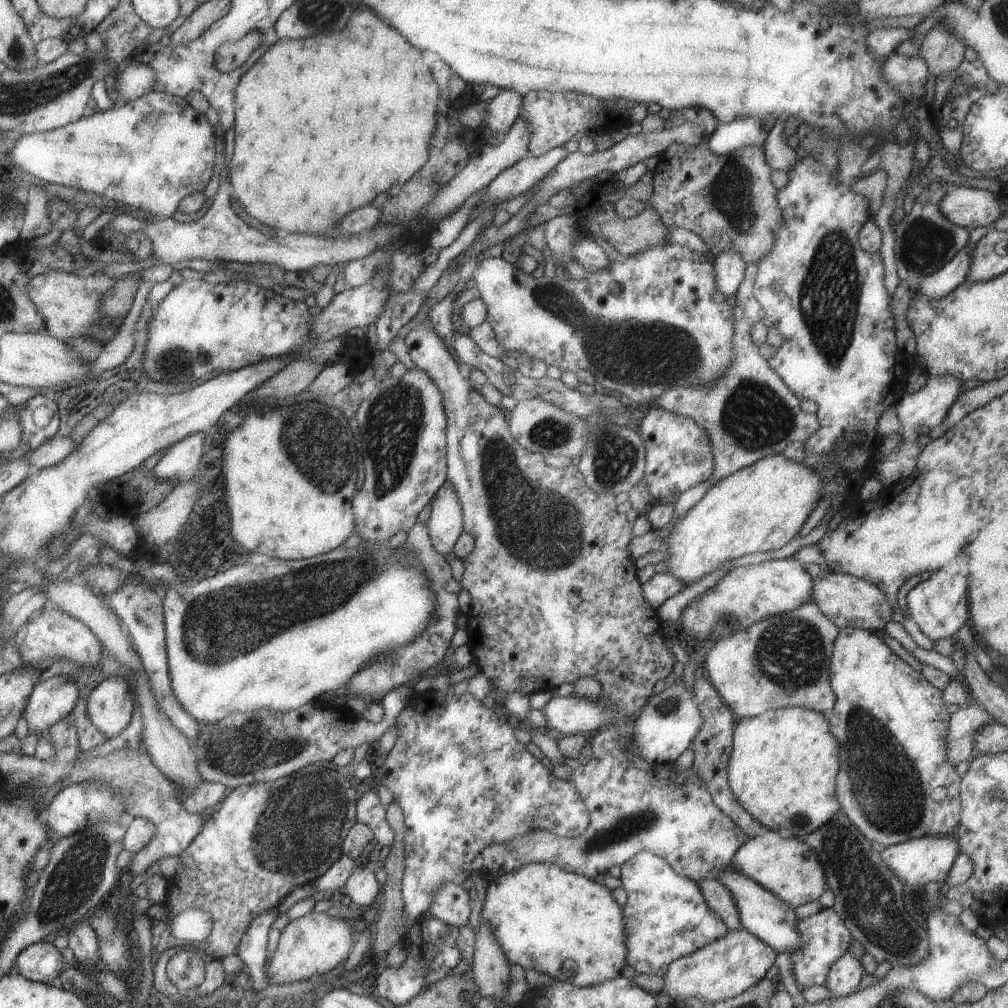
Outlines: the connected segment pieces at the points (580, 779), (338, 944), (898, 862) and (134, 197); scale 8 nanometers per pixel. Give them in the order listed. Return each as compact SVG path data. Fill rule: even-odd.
M615 730L599 731L598 734L595 734L589 746L591 746L591 758L589 762L583 766L578 766L575 770L570 770L569 778L567 779L571 782L571 784L573 784L575 791L579 794L579 799L583 802L583 805L588 811L589 825L585 828L585 830L583 830L583 833L579 834L579 836L575 838L563 838L553 836L553 834L543 832L543 830L533 830L533 832L527 832L527 836L523 834L523 836L513 838L513 840L503 842L503 844L490 844L483 848L483 850L479 852L479 855L475 856L475 859L471 862L472 872L475 872L475 874L480 875L481 877L485 876L485 878L487 878L489 874L491 874L491 876L500 876L501 874L506 873L509 874L509 872L513 872L513 870L517 870L517 868L521 868L521 866L525 866L525 864L547 863L557 866L560 870L594 879L600 874L605 874L610 867L614 865L620 866L623 862L629 860L631 856L634 856L637 852L642 852L643 850L651 852L651 854L655 854L655 856L659 856L659 858L663 858L663 861L667 862L667 864L671 866L671 869L675 872L675 874L685 876L685 878L691 878L691 880L695 880L695 882L699 882L699 880L716 879L717 874L719 874L721 870L725 870L725 868L730 865L735 852L737 852L747 838L745 834L743 834L743 831L739 827L736 827L735 824L732 823L732 820L713 804L705 785L696 776L696 773L692 771L692 768L681 770L679 766L675 767L673 763L668 763L654 765L654 768L647 772L644 770L641 771L635 768L635 766L631 766L631 764L625 760L623 752L619 752L619 748L617 748L617 733Z
M311 911L309 914L291 920L280 930L277 948L269 962L269 981L276 985L284 985L296 980L307 980L313 976L326 976L347 955L355 944L358 928L350 920L339 920L325 912Z
M923 835L885 847L879 852L885 868L903 884L904 889L921 888L929 882L942 884L958 854L958 842L953 835Z
M149 91L139 98L131 102L124 102L122 104L114 104L114 107L101 112L96 110L91 116L87 118L82 117L75 122L67 124L63 127L55 128L46 132L21 134L15 137L15 142L9 150L9 156L13 158L13 164L15 168L21 168L21 172L24 172L27 176L33 176L37 180L45 184L62 185L80 190L89 190L96 195L99 195L107 200L113 200L123 205L132 207L133 209L140 209L150 214L156 215L158 218L171 217L177 210L177 204L189 194L195 192L201 192L207 186L212 172L215 158L215 138L211 125L205 117L205 113L198 112L195 108L192 108L184 98L178 98L171 94L167 94L162 91Z

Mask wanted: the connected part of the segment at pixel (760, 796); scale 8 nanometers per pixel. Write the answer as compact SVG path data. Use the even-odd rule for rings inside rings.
M783 707L742 718L732 730L732 751L727 765L728 783L739 804L766 829L803 840L839 812L835 783L840 767L839 743L831 734L825 714L801 707Z

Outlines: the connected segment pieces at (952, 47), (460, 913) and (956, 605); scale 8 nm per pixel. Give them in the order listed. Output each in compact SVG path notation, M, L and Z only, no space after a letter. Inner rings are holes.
M935 24L924 36L916 56L924 60L928 74L935 77L955 70L963 60L965 46L943 24Z
M443 882L433 892L433 902L429 904L429 914L433 918L451 924L465 926L470 913L472 893L467 892L459 884Z
M963 551L957 553L945 566L936 570L924 581L918 582L906 595L906 606L910 617L917 623L919 630L936 641L951 637L963 624L968 623L967 575L969 569Z

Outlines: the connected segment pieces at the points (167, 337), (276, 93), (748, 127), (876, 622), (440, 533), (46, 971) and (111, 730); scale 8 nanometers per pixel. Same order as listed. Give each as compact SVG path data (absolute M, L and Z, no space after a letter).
M248 279L211 284L204 280L184 280L157 304L147 324L147 342L145 342L145 374L153 382L177 384L177 368L181 364L179 380L197 380L199 376L222 370L235 372L243 366L253 366L265 358L291 356L292 359L311 360L322 367L327 364L343 364L353 376L370 364L367 352L357 348L353 340L343 340L335 336L323 342L311 338L311 315L304 302L294 301L275 294L271 289L256 286Z
M359 10L355 12L349 22L345 24L343 30L331 30L331 32L321 32L321 34L315 34L315 36L309 36L309 38L303 38L303 40L291 40L291 39L279 39L239 78L237 86L234 92L234 140L233 140L233 152L231 160L229 160L228 174L233 189L235 198L239 200L240 204L249 216L252 216L256 220L259 220L261 224L268 226L270 229L285 230L287 233L305 233L308 235L324 235L327 229L335 227L335 222L339 222L339 218L343 218L345 214L355 210L356 208L368 205L379 193L385 192L392 186L401 186L405 184L416 172L423 166L423 163L428 159L427 146L429 144L429 138L435 130L435 110L437 102L439 100L437 92L437 84L433 80L429 68L423 63L421 51L416 50L413 46L407 43L405 38L402 38L391 26L387 26L385 22L381 22L373 12L369 10Z
M757 117L735 119L719 123L715 127L708 136L708 147L711 152L724 155L741 147L753 145L760 147L765 136L761 119Z
M831 570L813 579L810 600L839 629L853 627L874 633L883 631L883 627L894 613L879 588L866 580Z
M449 482L435 492L430 501L431 510L426 521L429 542L441 556L453 554L453 544L462 532L462 516L459 500Z
M37 942L23 948L15 956L19 976L29 981L50 984L64 970L61 952L47 942Z
M110 677L99 682L86 699L89 722L107 738L126 728L134 708L134 696L123 678Z

